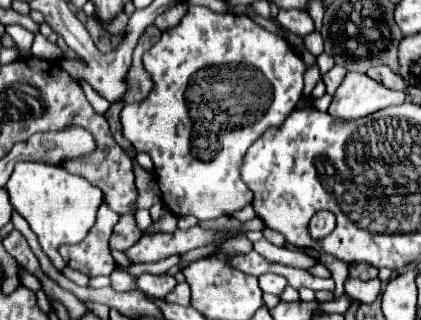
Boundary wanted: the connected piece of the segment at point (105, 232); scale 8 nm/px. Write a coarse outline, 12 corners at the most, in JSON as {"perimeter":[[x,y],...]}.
{"perimeter":[[106,204],[90,234],[60,246],[64,262],[86,276],[110,276],[108,238],[118,214]]}

